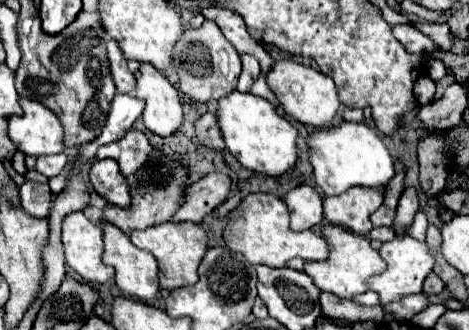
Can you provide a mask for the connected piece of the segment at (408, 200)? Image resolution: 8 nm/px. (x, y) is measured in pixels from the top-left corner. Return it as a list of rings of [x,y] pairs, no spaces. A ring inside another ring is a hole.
[[[407,186],[405,192],[399,198],[399,206],[397,206],[397,218],[393,228],[397,230],[397,234],[405,234],[403,228],[409,226],[413,222],[413,216],[419,208],[419,198],[417,198],[417,188],[415,186]]]

